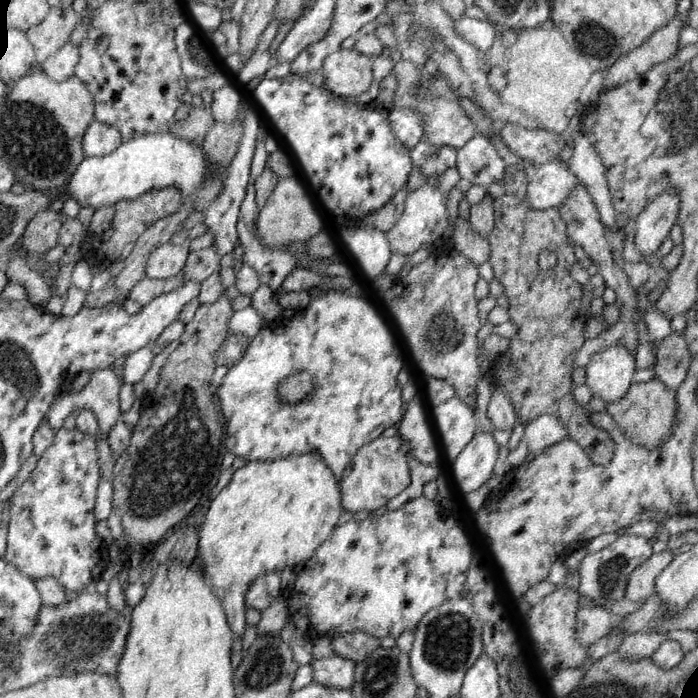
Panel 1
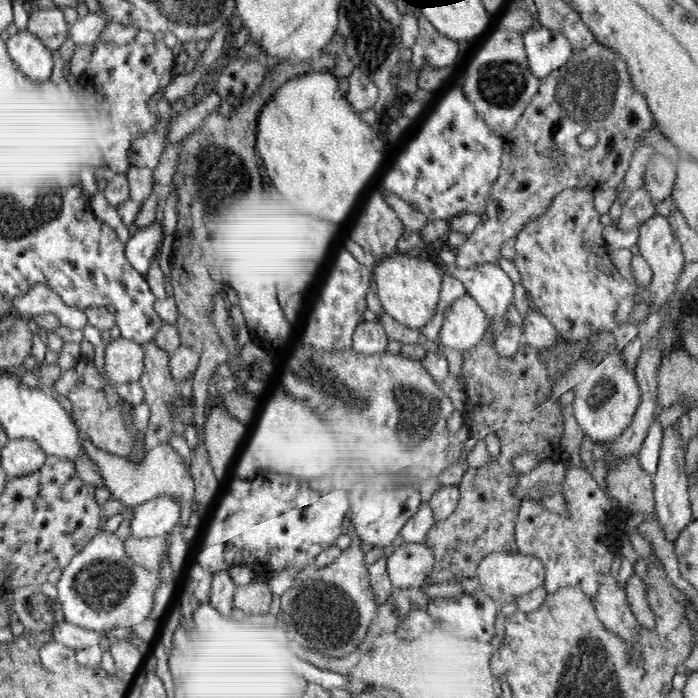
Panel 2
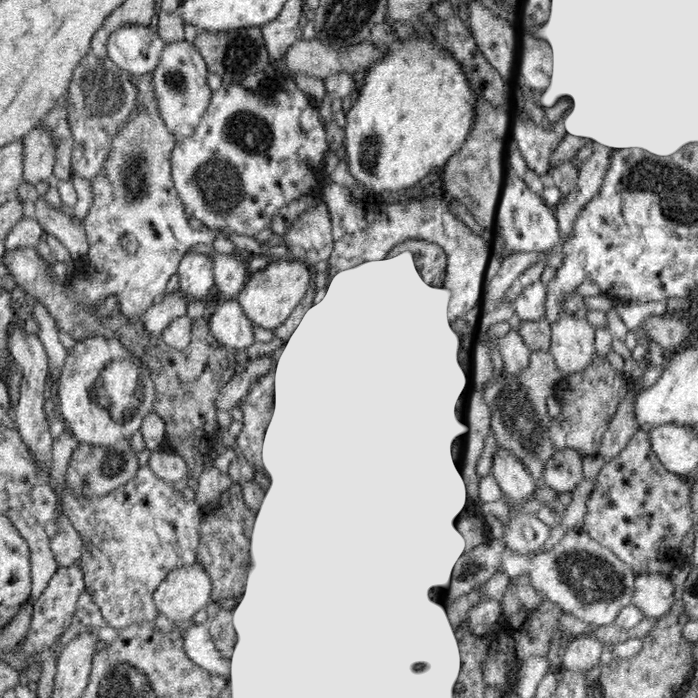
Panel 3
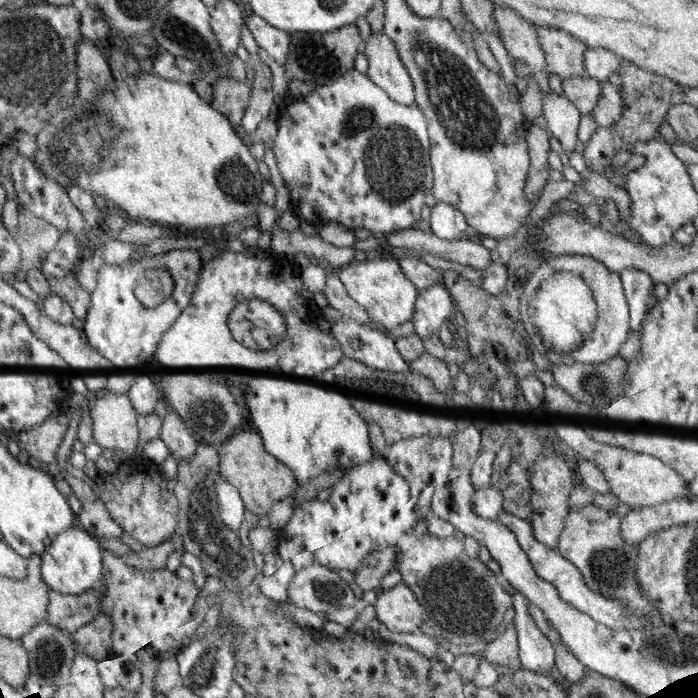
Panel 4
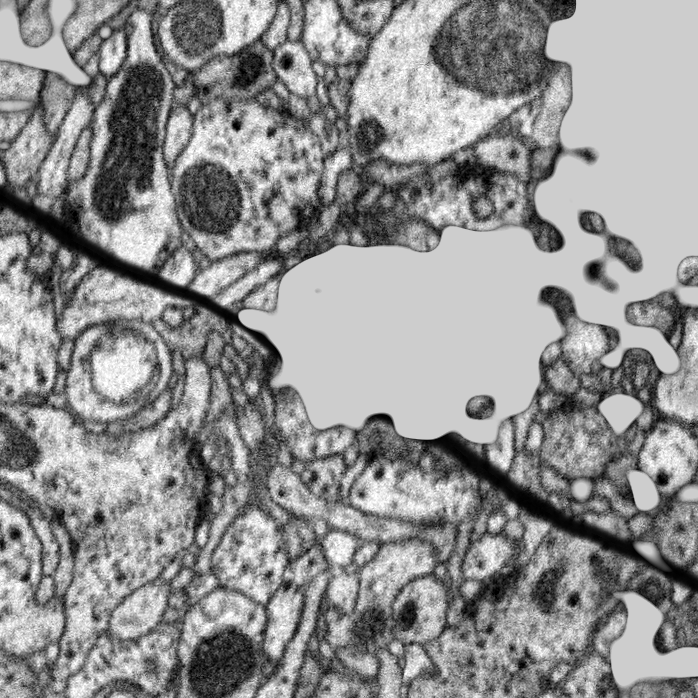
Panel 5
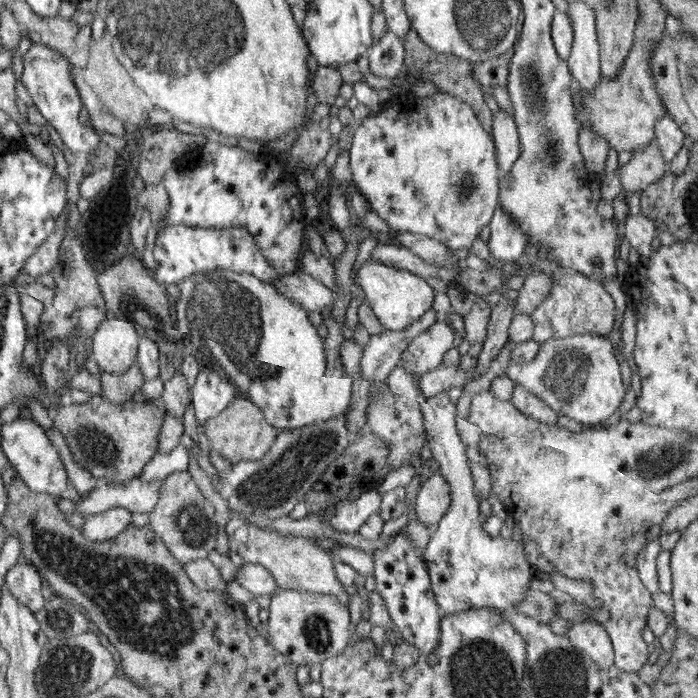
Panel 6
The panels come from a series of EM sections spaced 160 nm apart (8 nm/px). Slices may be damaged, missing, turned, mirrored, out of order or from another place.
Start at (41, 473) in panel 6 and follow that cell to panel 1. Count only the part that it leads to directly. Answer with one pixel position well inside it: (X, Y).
(101, 139)

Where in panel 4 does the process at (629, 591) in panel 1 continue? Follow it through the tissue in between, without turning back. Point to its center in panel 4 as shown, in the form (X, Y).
(586, 92)

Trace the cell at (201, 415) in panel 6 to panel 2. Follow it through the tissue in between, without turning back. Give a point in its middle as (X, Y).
(158, 517)

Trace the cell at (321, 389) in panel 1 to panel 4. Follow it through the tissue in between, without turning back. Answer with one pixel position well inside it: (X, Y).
(201, 341)

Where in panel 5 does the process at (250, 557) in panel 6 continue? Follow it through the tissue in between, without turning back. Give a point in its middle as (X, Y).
(368, 627)

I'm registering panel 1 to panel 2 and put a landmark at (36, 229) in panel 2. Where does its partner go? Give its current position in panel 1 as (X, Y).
(25, 357)

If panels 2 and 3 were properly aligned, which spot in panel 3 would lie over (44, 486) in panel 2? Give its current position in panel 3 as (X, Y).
(647, 475)

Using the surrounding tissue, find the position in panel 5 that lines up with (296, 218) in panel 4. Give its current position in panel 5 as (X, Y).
(319, 203)

